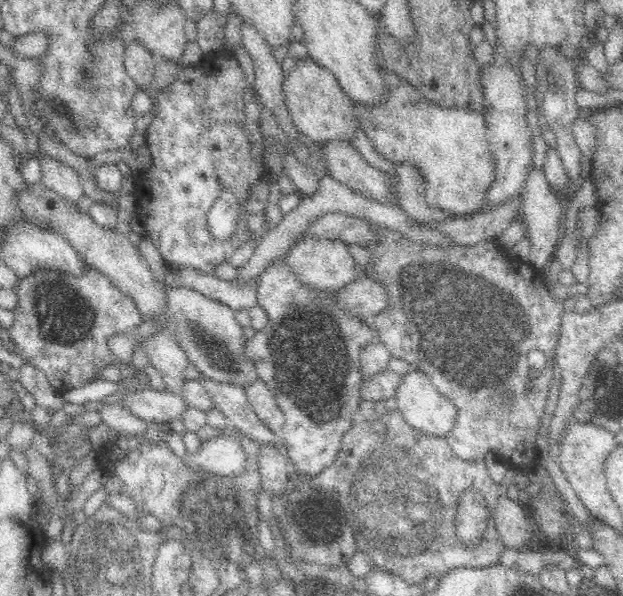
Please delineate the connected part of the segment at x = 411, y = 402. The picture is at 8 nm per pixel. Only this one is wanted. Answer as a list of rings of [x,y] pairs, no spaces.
[[[411,368],[405,375],[401,376],[394,395],[395,407],[398,409],[406,422],[415,429],[421,430],[429,435],[445,435],[455,425],[458,409],[447,397],[443,397],[440,391],[423,372]]]

